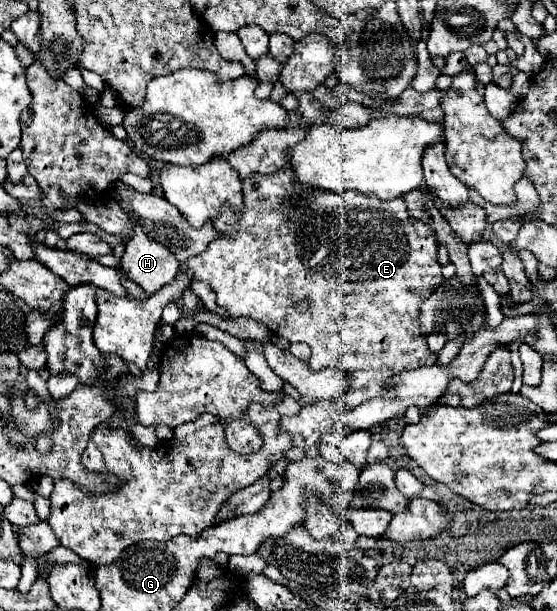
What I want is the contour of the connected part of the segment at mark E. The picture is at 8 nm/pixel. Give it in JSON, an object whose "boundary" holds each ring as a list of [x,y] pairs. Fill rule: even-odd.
{"boundary":[[[289,167],[271,173],[271,175],[261,175],[255,173],[247,179],[243,179],[243,211],[241,215],[235,213],[227,213],[227,207],[223,207],[223,211],[219,213],[219,219],[213,219],[213,225],[217,231],[225,233],[225,237],[213,241],[213,245],[207,247],[205,253],[195,255],[191,259],[187,259],[183,265],[187,267],[189,275],[193,275],[197,281],[207,281],[215,295],[217,295],[217,305],[223,307],[229,315],[229,319],[239,319],[239,317],[249,317],[261,325],[265,325],[273,335],[283,337],[291,343],[307,343],[311,347],[311,357],[309,357],[309,365],[313,367],[313,371],[325,369],[325,367],[337,367],[347,371],[349,375],[353,375],[351,379],[351,389],[349,393],[345,393],[341,399],[337,399],[337,403],[345,403],[345,407],[357,407],[361,401],[367,401],[369,397],[377,397],[385,391],[385,381],[401,371],[407,369],[419,369],[425,365],[431,365],[435,361],[435,355],[429,351],[427,347],[427,339],[421,333],[421,325],[419,325],[419,315],[421,315],[421,303],[425,299],[429,299],[429,295],[441,287],[445,283],[443,275],[441,275],[441,265],[437,261],[437,237],[433,233],[433,229],[419,221],[413,219],[409,215],[409,209],[405,205],[405,201],[401,197],[391,199],[391,201],[381,201],[377,197],[367,197],[355,191],[337,195],[337,193],[327,193],[327,191],[305,191],[307,195],[301,197],[295,191],[295,183],[293,183],[293,171]],[[297,301],[309,301],[309,313],[299,313],[295,303]]]}

